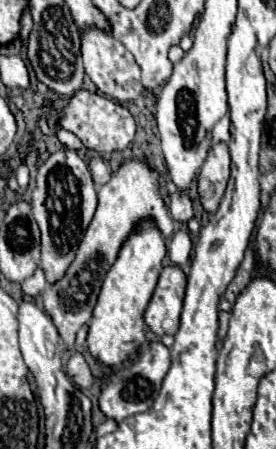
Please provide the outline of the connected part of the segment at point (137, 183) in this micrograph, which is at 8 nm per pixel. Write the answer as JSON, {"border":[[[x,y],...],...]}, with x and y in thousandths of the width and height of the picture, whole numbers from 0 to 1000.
{"border":[[[464,356],[406,392],[406,401],[355,423],[355,463],[290,539],[268,584],[210,628],[181,633],[181,641],[152,650],[159,690],[196,713],[196,726],[210,731],[232,780],[275,775],[275,739],[290,726],[304,726],[304,717],[333,708],[333,690],[348,682],[370,619],[384,615],[391,597],[413,588],[420,566],[442,548],[442,535],[457,535],[457,526],[486,512],[493,494],[514,486],[551,486],[572,499],[594,530],[623,526],[630,490],[609,477],[572,432],[572,388],[551,383],[507,356]]]}

